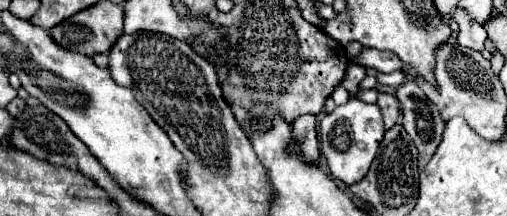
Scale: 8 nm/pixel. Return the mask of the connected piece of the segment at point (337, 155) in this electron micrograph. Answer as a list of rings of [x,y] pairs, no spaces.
[[[350,98],[348,104],[338,106],[332,114],[326,114],[320,122],[320,150],[326,156],[330,176],[334,180],[342,180],[346,186],[360,182],[360,178],[364,178],[376,156],[384,132],[386,130],[378,106],[366,104],[358,98]]]

